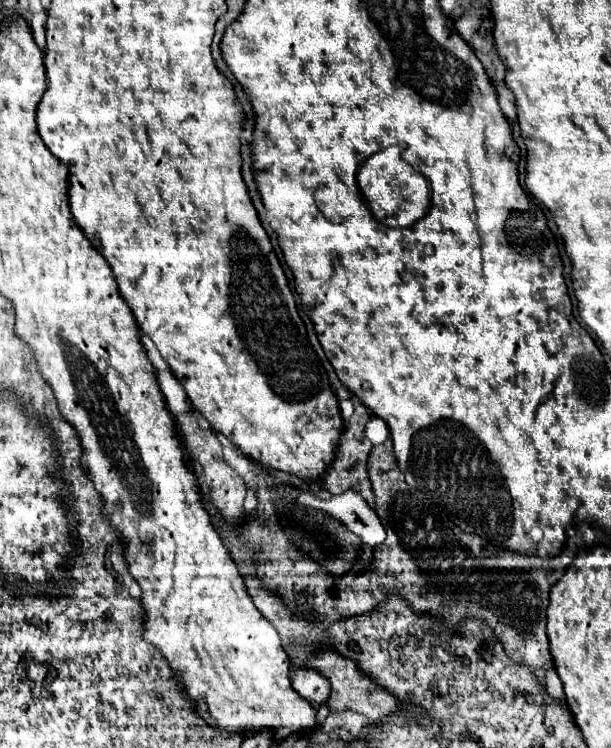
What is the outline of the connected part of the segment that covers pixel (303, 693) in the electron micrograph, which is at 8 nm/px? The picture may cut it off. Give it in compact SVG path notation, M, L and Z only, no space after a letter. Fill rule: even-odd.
M313 668L311 672L295 672L291 678L291 686L301 698L309 700L313 706L319 706L327 700L327 680L323 680L323 676L319 676L319 672L315 672Z

